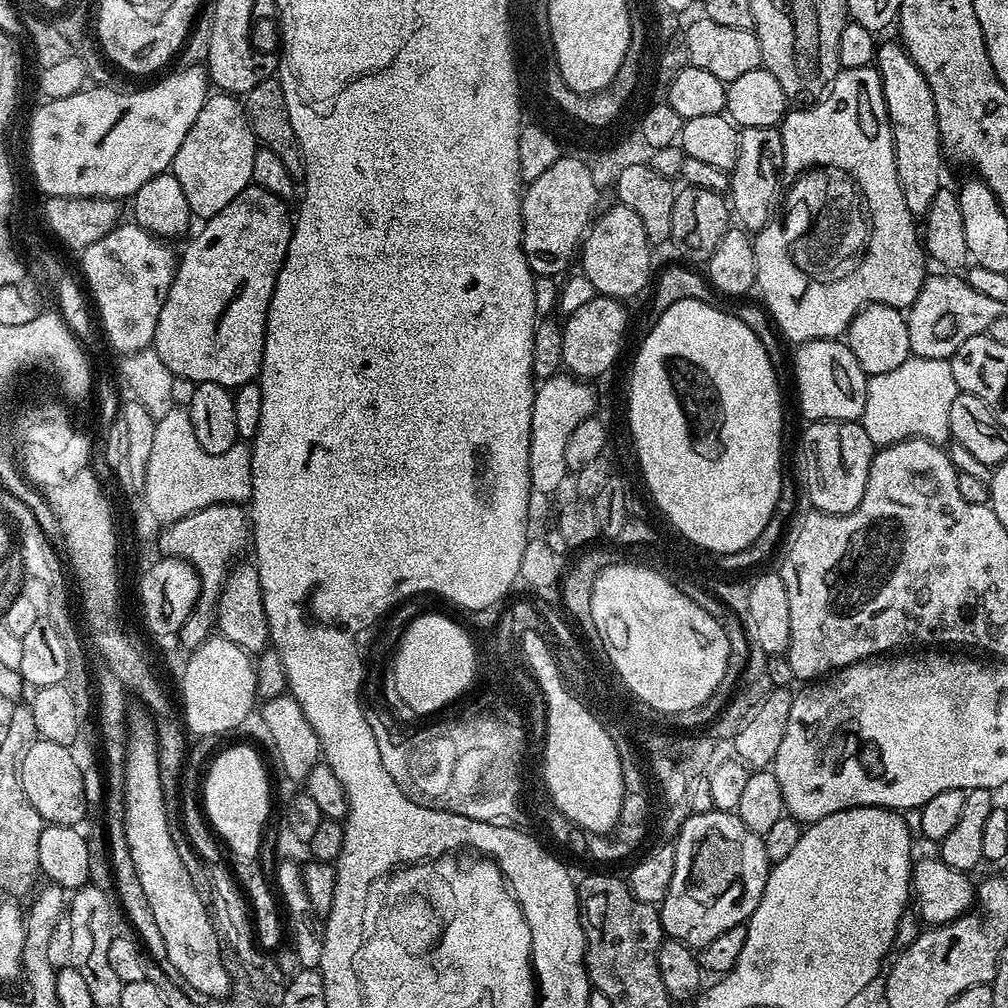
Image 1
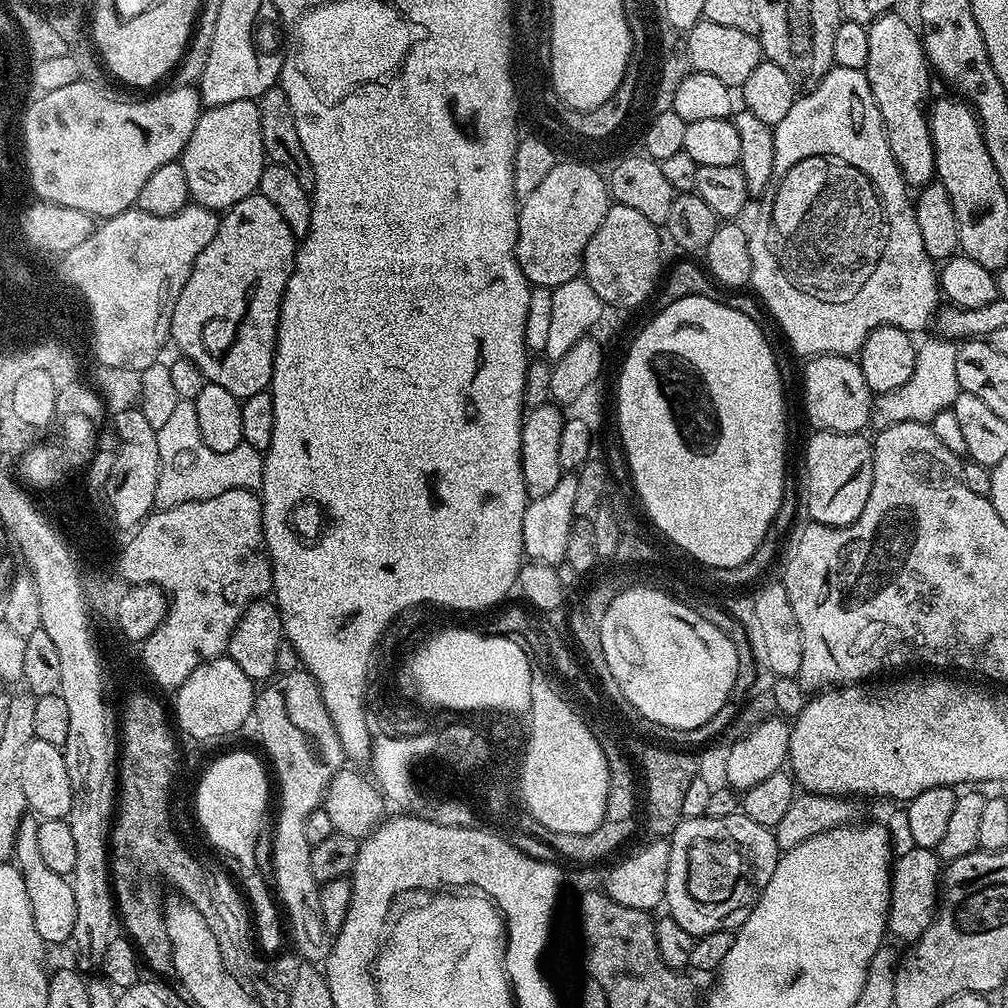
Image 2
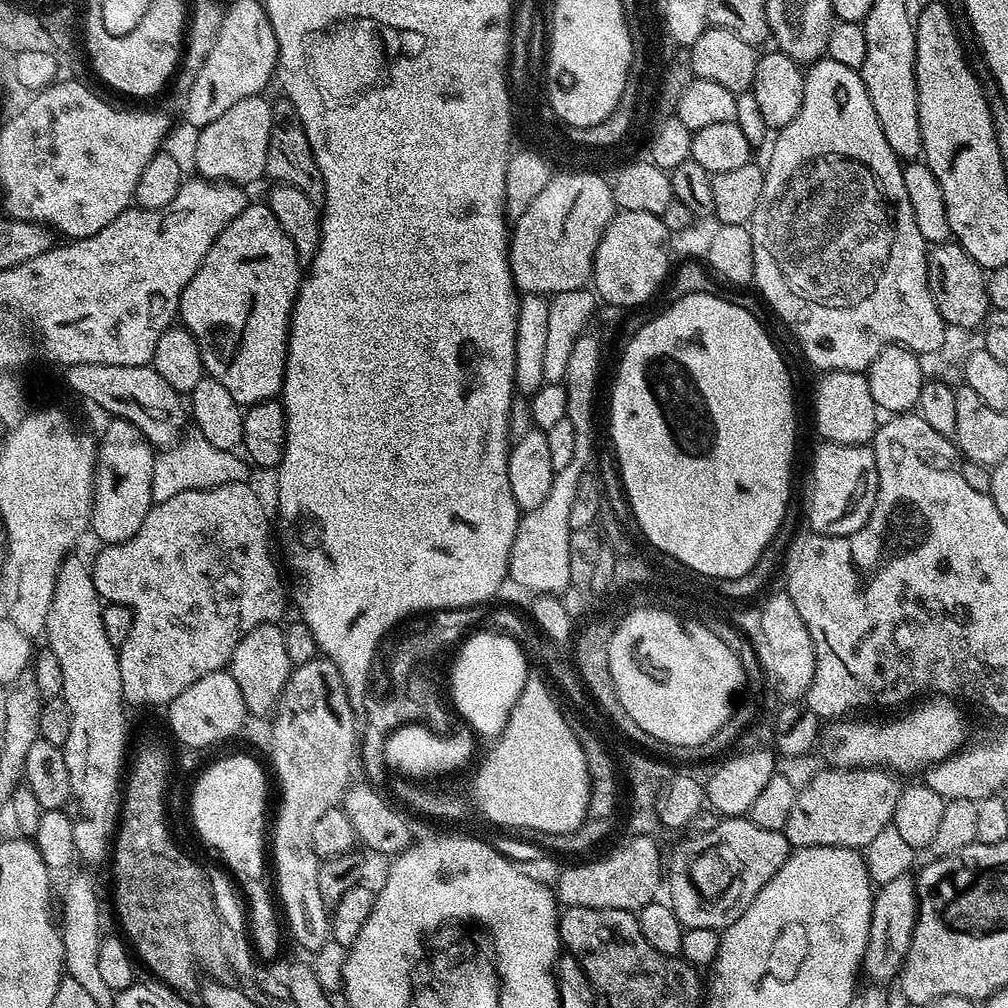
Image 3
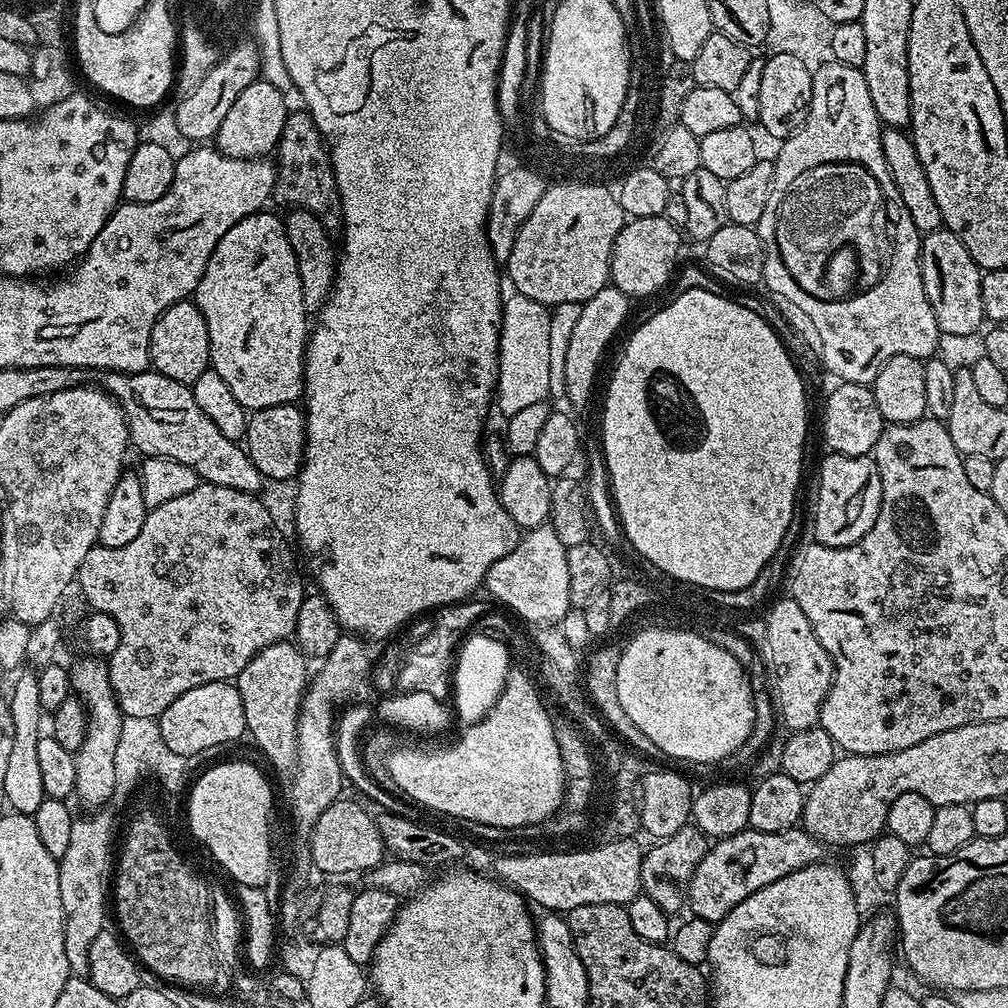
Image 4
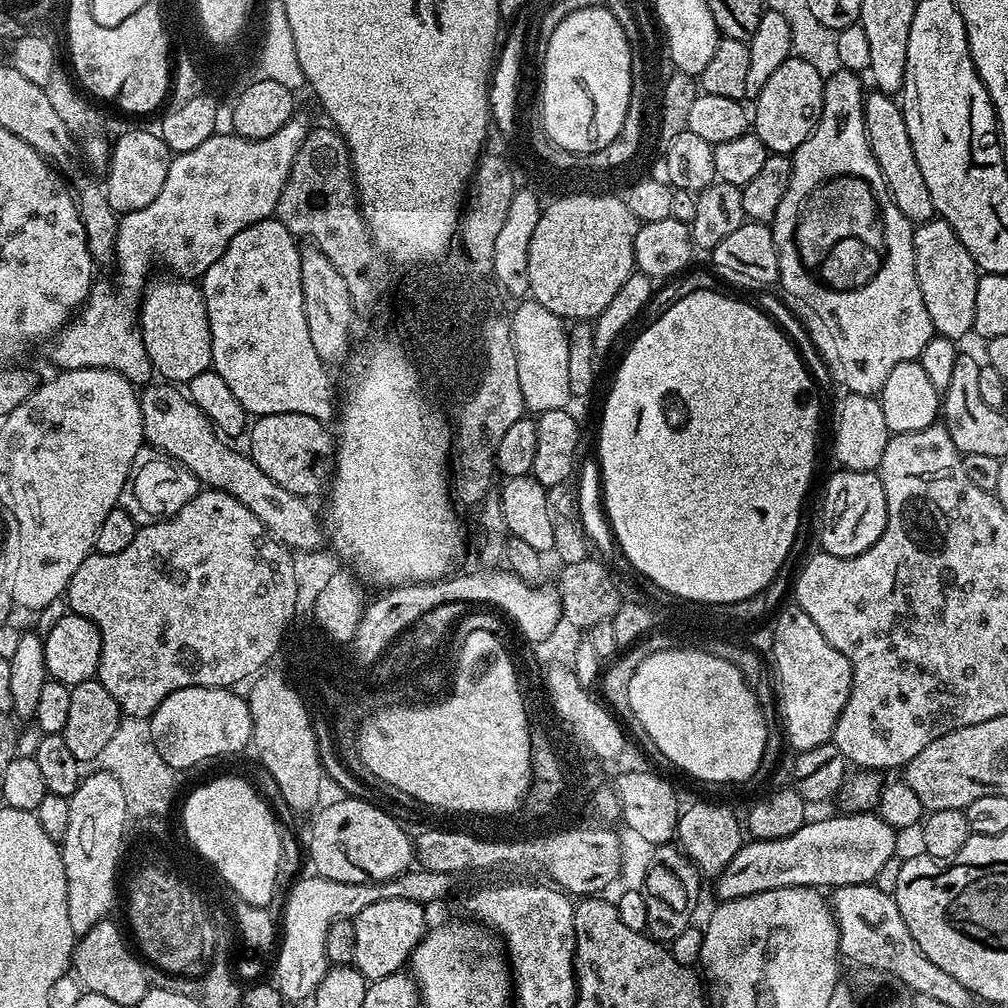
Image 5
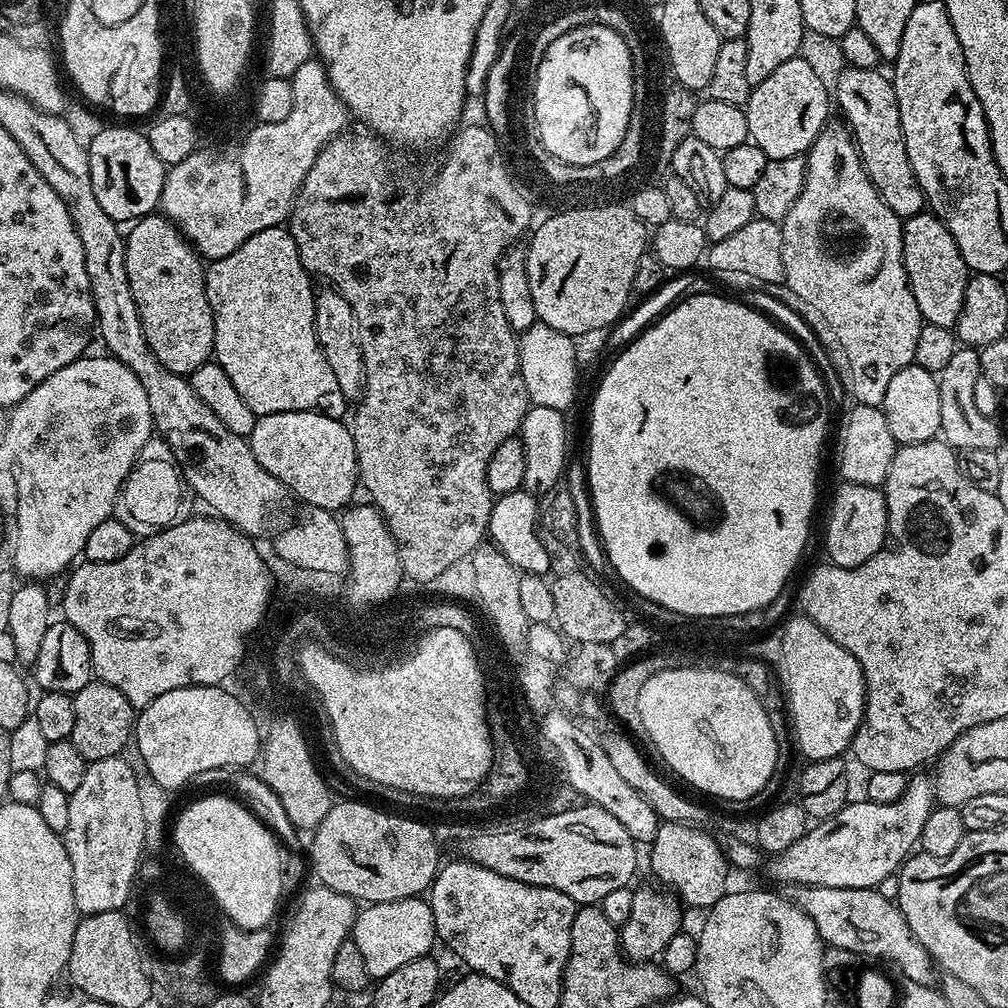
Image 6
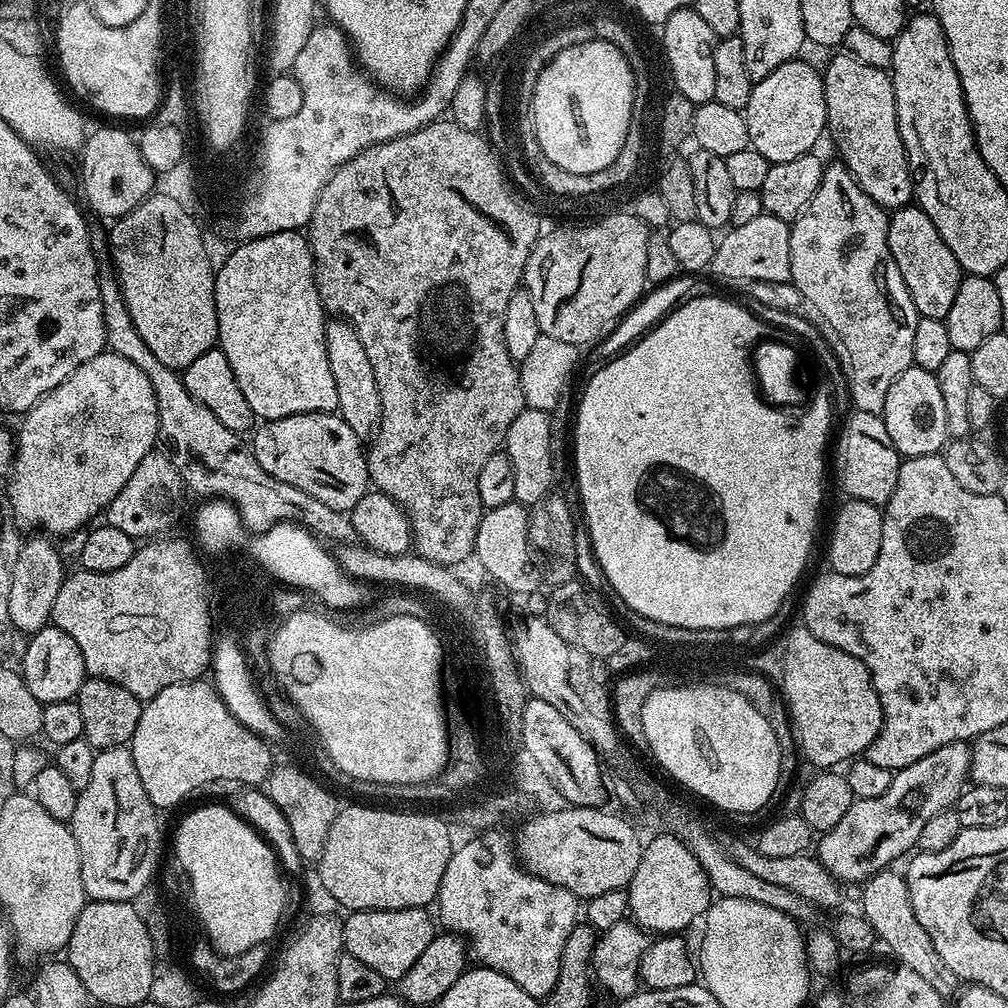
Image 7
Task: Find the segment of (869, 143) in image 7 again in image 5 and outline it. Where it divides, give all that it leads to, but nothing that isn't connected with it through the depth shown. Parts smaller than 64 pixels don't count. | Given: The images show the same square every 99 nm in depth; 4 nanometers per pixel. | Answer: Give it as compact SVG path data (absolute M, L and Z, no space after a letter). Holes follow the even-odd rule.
M869 91L864 98L864 125L870 142L870 150L874 158L878 158L878 170L882 170L882 178L890 190L890 198L910 218L914 226L925 224L936 216L934 198L930 198L930 190L922 179L922 169L918 166L918 158L914 158L914 146L910 146L910 134L906 130L904 110L889 93Z

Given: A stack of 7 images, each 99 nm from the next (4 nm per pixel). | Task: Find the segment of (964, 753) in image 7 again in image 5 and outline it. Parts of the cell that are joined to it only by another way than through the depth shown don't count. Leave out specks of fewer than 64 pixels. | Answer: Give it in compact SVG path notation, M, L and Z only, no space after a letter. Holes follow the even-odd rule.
M875 811L850 812L828 816L825 820L809 819L794 834L777 840L749 839L730 858L730 866L715 877L716 892L721 901L742 898L750 894L762 894L762 890L778 890L779 888L818 888L835 890L851 884L871 884L876 875L887 866L896 852L897 829L891 828Z

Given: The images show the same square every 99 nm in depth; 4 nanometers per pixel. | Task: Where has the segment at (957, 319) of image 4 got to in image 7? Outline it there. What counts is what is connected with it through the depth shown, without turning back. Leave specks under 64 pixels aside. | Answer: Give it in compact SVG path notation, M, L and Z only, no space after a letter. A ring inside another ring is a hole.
M918 206L895 209L888 218L888 245L898 266L898 274L902 274L902 282L906 282L906 290L910 294L910 302L914 302L917 317L944 321L958 294L962 269L950 246L946 246L938 230L934 230L934 222L930 222L930 218L926 218Z

